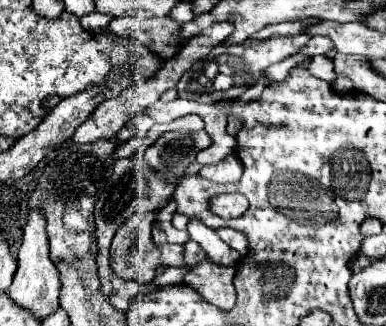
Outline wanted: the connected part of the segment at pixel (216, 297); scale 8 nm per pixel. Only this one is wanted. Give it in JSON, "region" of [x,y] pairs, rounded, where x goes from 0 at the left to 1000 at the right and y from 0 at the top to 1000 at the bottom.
{"region":[[[526,798],[521,810],[505,816],[505,828],[495,828],[479,847],[479,871],[505,883],[536,926],[567,939],[573,951],[598,951],[614,926],[614,902],[609,902],[609,877],[604,877],[604,853],[609,853],[609,822],[588,822],[588,816],[557,816],[547,798]]]}

